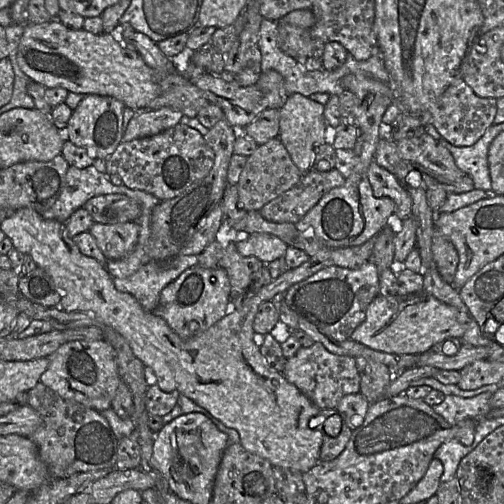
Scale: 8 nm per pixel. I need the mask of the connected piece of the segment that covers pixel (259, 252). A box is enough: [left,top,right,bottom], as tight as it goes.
[224,228,288,264]

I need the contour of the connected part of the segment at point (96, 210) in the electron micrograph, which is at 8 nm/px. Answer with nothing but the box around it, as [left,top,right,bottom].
[84,194,142,224]

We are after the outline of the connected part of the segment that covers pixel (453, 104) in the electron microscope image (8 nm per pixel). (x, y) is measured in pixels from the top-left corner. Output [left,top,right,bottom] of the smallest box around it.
[431,79,497,147]

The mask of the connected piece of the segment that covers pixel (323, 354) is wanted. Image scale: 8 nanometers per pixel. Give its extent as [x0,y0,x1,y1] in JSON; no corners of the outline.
[281,342,361,409]

